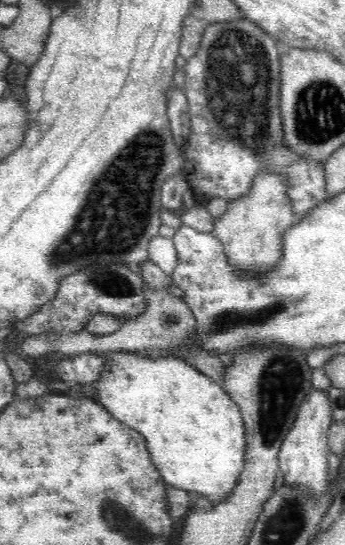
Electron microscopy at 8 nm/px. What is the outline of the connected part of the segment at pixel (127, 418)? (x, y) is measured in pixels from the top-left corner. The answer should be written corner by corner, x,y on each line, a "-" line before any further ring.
117,351
111,358
111,368
95,388
100,393
96,401
103,404
113,418
144,436
153,463
167,485
188,493
198,492
213,503
227,500
233,494
246,464
246,432
240,408
223,386
176,358
154,360

